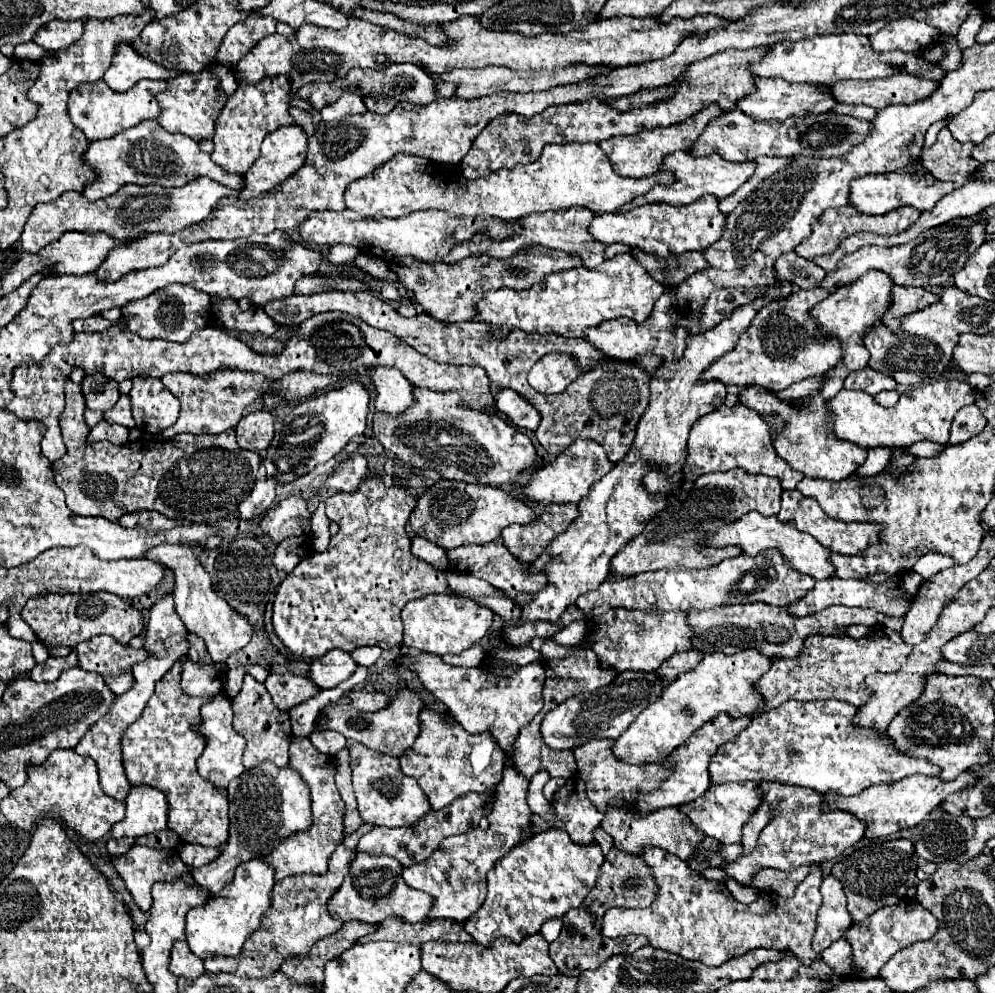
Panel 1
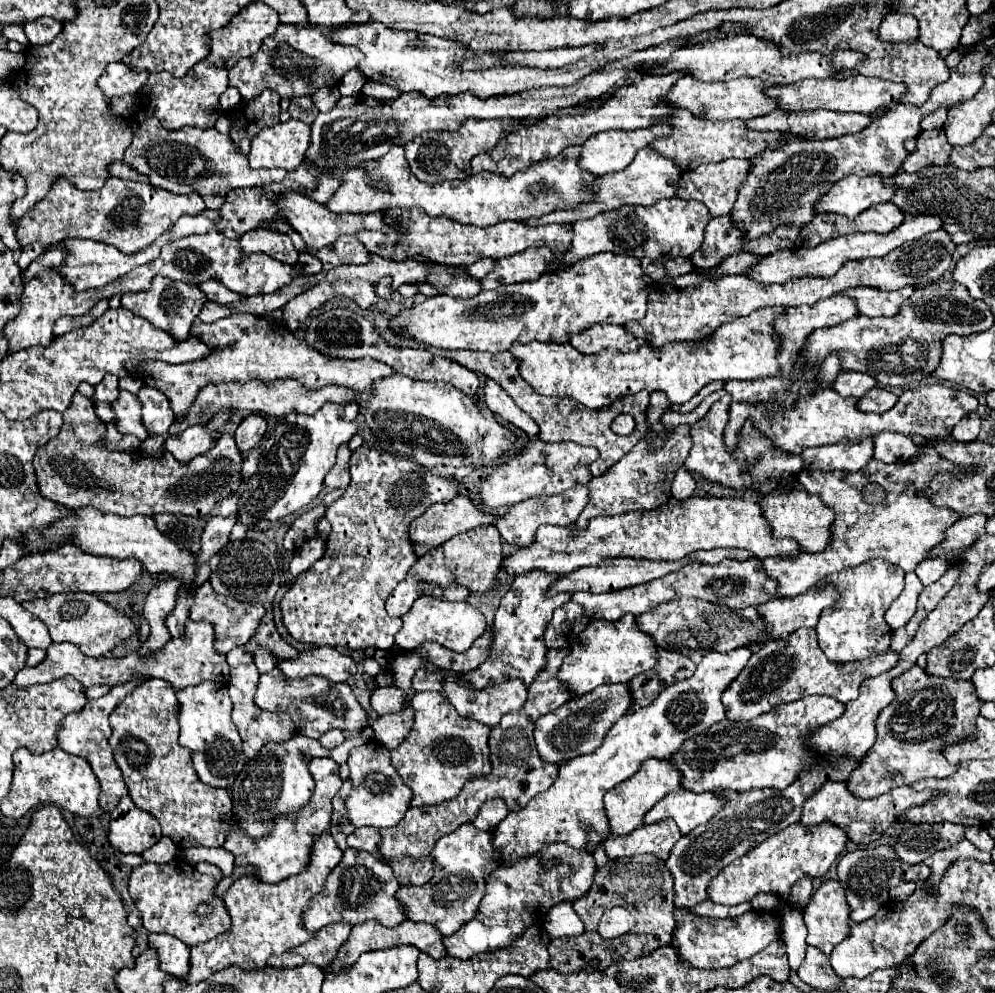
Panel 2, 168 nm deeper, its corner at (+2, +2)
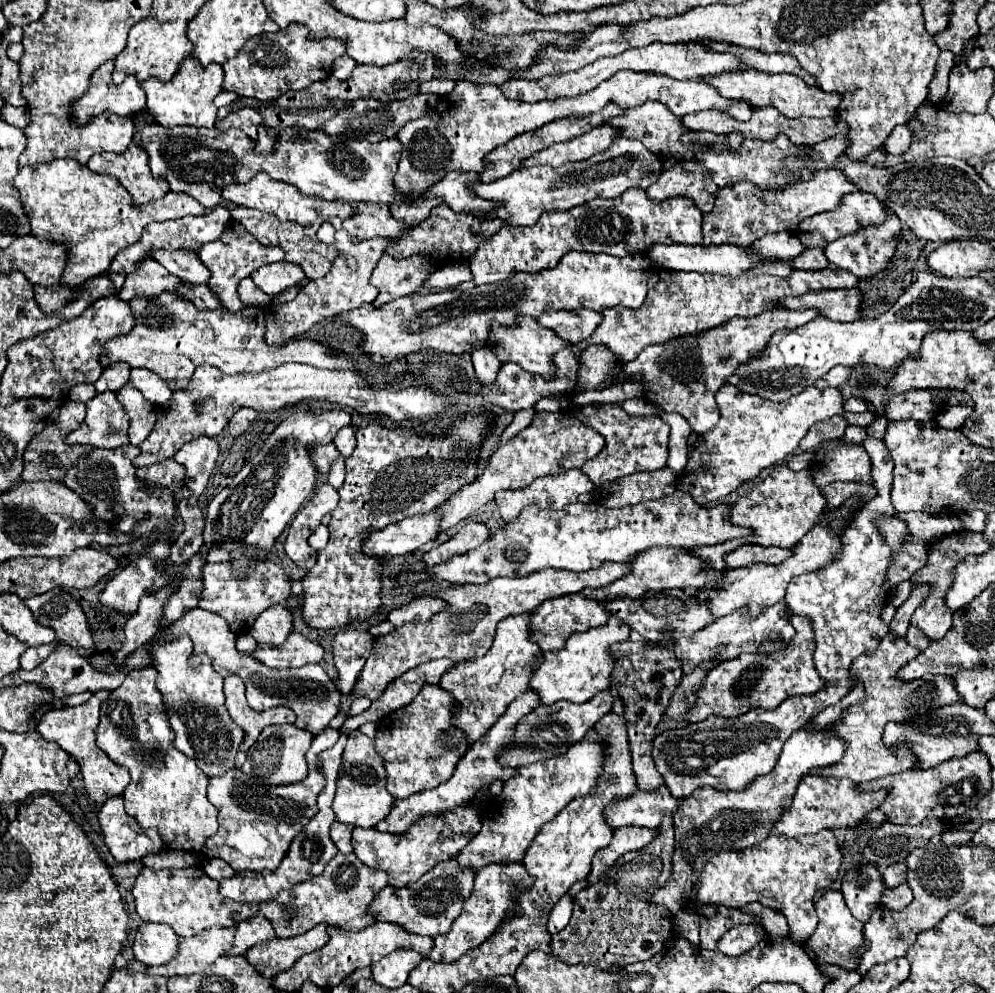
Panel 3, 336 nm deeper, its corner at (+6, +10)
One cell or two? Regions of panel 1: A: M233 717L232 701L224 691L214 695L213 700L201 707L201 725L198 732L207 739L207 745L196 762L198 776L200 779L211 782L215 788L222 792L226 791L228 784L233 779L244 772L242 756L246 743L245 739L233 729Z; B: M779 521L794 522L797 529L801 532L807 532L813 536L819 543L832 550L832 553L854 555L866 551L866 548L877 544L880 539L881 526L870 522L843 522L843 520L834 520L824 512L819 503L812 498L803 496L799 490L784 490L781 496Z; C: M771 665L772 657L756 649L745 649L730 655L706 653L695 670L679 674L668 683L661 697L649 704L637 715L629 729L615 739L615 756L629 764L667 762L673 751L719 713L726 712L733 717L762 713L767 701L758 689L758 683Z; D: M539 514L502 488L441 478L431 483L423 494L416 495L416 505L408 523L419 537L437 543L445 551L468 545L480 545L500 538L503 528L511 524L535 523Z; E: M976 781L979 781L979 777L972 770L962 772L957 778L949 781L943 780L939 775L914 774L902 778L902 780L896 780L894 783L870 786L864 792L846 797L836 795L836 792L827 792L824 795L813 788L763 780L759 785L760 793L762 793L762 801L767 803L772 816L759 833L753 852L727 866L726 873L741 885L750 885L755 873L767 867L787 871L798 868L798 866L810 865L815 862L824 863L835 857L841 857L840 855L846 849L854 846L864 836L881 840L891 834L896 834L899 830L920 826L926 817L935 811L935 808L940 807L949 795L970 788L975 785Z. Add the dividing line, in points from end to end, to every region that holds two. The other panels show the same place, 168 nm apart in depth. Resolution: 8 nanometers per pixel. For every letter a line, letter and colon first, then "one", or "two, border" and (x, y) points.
A: one
B: one
C: one
D: one
E: two, border (824, 795), (823, 808), (825, 810), (845, 809), (850, 811), (866, 824), (864, 835)

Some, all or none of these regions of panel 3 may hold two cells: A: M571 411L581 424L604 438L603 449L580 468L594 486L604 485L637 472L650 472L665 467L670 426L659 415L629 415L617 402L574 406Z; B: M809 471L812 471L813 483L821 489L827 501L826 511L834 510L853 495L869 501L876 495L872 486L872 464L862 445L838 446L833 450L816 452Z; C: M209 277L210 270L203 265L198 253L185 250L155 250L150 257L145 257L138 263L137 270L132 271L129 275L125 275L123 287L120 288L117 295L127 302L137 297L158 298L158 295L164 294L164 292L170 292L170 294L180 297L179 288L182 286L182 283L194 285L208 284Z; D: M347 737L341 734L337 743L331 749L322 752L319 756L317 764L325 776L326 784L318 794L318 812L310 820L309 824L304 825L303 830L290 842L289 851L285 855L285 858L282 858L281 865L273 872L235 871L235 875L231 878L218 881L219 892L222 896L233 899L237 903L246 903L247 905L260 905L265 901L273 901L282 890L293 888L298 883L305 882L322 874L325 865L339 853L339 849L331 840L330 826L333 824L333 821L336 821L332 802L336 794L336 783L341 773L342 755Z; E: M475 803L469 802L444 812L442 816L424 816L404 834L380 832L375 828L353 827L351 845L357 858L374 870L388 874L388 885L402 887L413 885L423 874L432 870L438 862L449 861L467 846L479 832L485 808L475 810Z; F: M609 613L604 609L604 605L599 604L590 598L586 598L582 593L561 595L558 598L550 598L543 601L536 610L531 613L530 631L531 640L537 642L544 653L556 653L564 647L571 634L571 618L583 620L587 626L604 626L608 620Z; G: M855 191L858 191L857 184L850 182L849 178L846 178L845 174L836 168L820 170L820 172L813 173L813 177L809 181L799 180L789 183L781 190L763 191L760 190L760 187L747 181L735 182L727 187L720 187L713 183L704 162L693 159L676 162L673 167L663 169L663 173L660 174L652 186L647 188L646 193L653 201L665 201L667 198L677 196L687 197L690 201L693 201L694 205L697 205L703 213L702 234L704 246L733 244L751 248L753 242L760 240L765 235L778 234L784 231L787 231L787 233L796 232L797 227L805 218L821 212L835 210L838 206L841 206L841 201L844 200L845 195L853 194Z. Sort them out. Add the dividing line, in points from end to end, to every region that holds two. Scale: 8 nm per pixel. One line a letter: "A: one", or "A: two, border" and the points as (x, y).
A: one
B: two, border (871, 485), (862, 482), (834, 481), (821, 489)
C: two, border (150, 256), (176, 275), (182, 282)
D: one
E: one
F: one
G: two, border (720, 187), (713, 198), (712, 207), (708, 212), (703, 213)

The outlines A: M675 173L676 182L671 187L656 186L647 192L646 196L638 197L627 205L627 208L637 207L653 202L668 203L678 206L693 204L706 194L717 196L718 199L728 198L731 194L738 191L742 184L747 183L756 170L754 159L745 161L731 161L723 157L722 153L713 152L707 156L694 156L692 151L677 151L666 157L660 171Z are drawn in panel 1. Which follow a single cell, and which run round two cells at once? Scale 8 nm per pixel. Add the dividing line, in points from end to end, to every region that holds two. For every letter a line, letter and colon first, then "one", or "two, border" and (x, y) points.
A: one

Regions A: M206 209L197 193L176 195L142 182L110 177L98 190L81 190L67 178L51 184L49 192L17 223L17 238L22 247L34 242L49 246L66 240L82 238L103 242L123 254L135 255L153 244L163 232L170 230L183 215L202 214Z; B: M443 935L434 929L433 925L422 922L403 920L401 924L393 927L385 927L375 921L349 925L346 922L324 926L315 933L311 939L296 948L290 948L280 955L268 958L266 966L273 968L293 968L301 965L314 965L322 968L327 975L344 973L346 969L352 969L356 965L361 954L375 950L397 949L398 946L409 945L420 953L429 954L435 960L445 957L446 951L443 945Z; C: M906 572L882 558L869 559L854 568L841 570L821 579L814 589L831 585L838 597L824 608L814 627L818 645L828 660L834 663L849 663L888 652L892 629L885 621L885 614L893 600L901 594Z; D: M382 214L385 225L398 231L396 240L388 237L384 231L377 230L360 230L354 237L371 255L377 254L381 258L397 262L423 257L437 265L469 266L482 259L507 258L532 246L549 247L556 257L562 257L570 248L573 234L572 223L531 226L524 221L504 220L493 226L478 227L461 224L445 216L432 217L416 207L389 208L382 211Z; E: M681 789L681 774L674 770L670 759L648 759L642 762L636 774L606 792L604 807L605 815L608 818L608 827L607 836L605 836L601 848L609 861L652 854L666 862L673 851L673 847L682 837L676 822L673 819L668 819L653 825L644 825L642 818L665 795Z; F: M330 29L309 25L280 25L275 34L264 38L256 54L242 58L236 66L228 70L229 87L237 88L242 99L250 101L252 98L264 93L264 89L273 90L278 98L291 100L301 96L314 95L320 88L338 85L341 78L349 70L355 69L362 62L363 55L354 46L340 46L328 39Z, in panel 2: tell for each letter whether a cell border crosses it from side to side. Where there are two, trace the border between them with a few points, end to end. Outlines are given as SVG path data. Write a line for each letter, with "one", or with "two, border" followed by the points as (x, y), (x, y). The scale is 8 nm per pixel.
A: one
B: two, border (352, 925), (336, 954), (321, 967)
C: one
D: one
E: two, border (642, 824), (623, 836), (607, 836)
F: one

